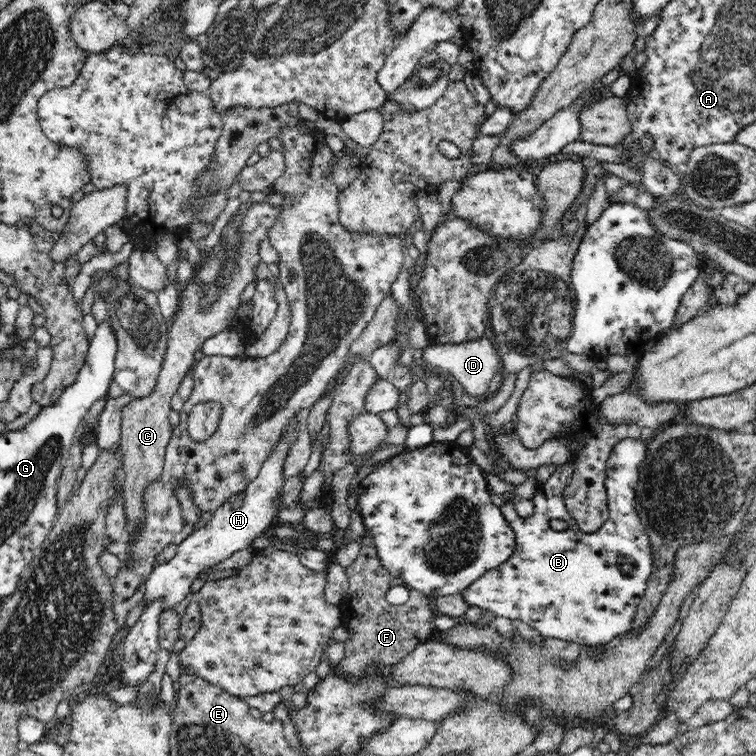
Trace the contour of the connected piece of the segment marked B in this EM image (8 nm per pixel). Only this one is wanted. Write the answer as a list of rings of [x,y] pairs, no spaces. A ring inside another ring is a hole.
[[[630,438],[614,446],[607,462],[605,482],[609,518],[596,532],[582,532],[565,505],[563,490],[574,470],[570,461],[557,466],[547,482],[539,485],[538,496],[531,498],[536,510],[530,518],[520,518],[515,512],[515,503],[506,499],[500,511],[515,534],[516,544],[513,555],[500,566],[485,572],[460,592],[468,606],[490,610],[496,617],[503,616],[510,620],[526,622],[548,639],[575,642],[590,648],[608,644],[613,638],[627,635],[633,627],[637,608],[649,587],[650,575],[653,574],[654,559],[651,542],[635,510],[635,490],[640,480],[642,460],[647,454],[647,444],[646,440]],[[552,519],[567,522],[568,529],[554,531],[550,527]]]

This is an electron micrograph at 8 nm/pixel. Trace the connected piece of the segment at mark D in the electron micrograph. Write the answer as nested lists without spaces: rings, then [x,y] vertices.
[[[482,337],[460,344],[432,344],[426,346],[422,362],[427,362],[437,371],[448,371],[462,386],[468,395],[477,400],[485,399],[490,394],[490,383],[494,376],[502,371],[502,363],[492,339]]]

